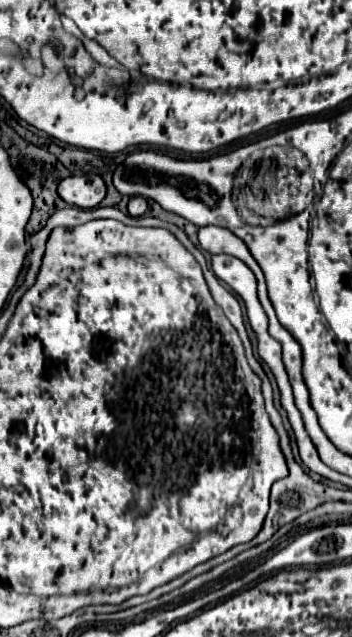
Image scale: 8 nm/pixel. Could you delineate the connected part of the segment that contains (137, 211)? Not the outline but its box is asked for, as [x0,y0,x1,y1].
[127,197,147,217]

